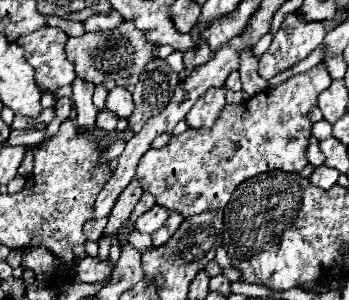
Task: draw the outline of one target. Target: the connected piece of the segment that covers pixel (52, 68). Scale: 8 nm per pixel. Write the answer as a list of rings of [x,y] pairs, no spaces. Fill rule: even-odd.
[[[42,27],[16,41],[24,49],[26,61],[34,67],[38,85],[46,87],[50,93],[70,85],[76,77],[72,63],[64,57],[66,39],[68,37],[62,29]]]

